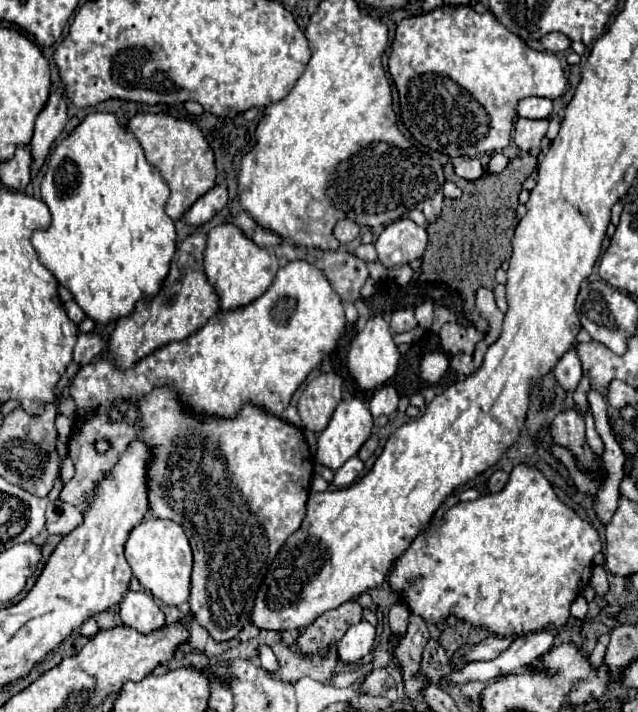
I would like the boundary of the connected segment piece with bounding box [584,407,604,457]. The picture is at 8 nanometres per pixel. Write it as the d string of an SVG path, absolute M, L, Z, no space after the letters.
M591 408L587 410L587 413L584 415L585 420L585 427L586 427L586 442L589 445L592 452L601 457L604 452L604 443L599 436L599 434L596 432L595 429L595 423L594 423L594 417L592 415Z

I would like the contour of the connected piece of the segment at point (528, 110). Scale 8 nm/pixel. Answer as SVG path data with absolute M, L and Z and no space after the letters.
M527 97L519 103L519 117L527 119L549 119L553 113L553 101L545 97Z

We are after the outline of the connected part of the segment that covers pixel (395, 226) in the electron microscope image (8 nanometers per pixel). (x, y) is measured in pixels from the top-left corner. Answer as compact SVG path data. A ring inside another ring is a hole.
M409 217L387 225L375 241L379 261L385 267L401 267L423 255L427 247L427 231Z

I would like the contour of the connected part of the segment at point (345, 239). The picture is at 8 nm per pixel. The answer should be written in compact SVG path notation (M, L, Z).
M343 219L335 225L335 237L341 241L341 245L351 243L359 235L359 231L361 231L361 227L351 219Z

